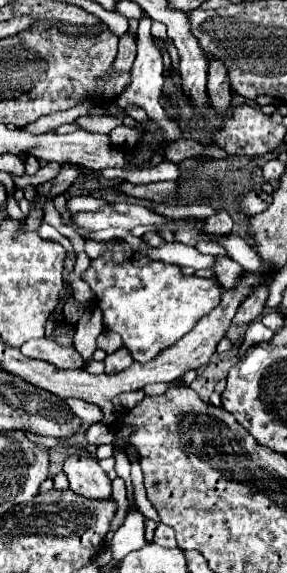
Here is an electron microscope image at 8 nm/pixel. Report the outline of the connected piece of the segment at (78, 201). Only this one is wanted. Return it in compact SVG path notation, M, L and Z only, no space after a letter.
M91 195L71 197L71 199L67 201L67 209L69 209L71 213L75 213L75 211L97 211L97 209L101 209L103 205L107 205L107 201L95 199L95 197L91 197Z

